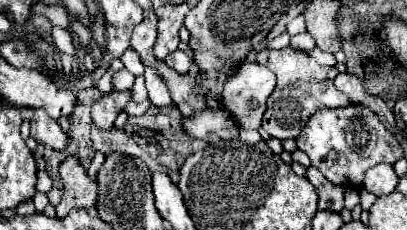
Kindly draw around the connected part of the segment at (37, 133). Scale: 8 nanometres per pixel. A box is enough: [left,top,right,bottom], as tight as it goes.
[30,110,70,152]

